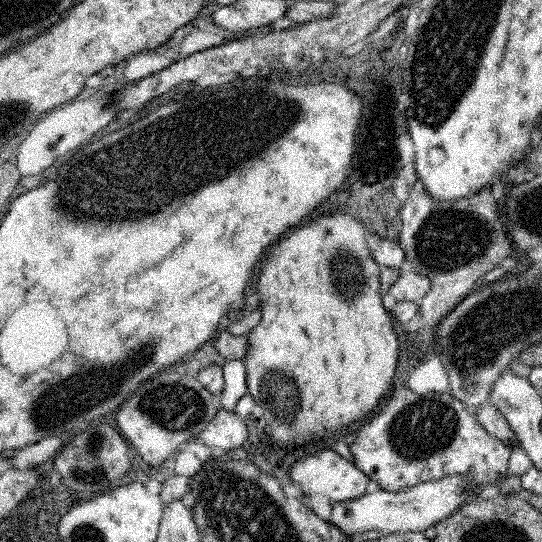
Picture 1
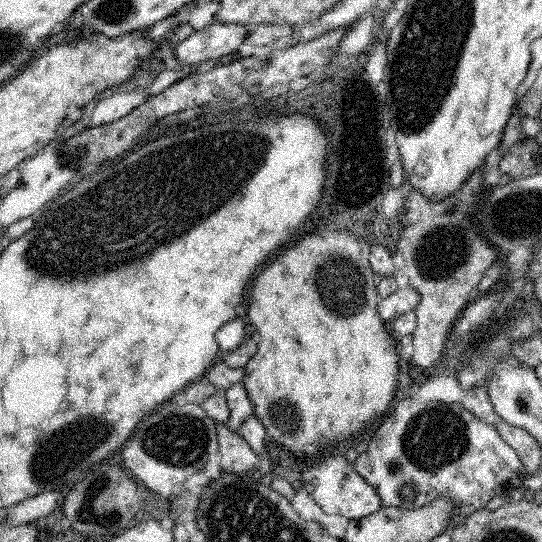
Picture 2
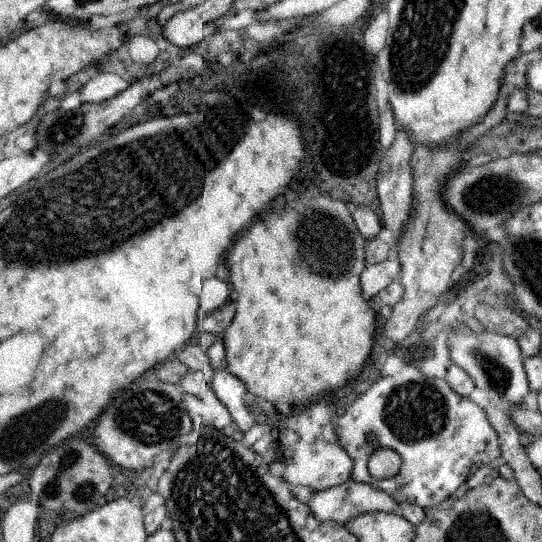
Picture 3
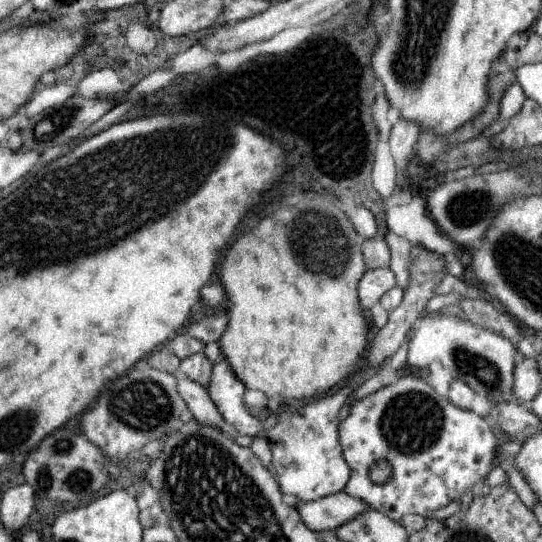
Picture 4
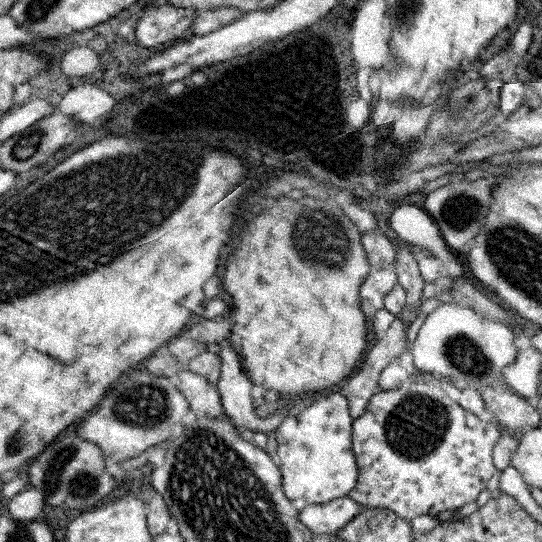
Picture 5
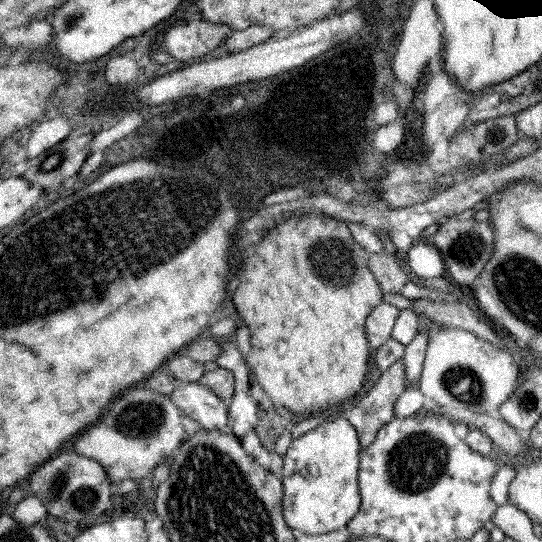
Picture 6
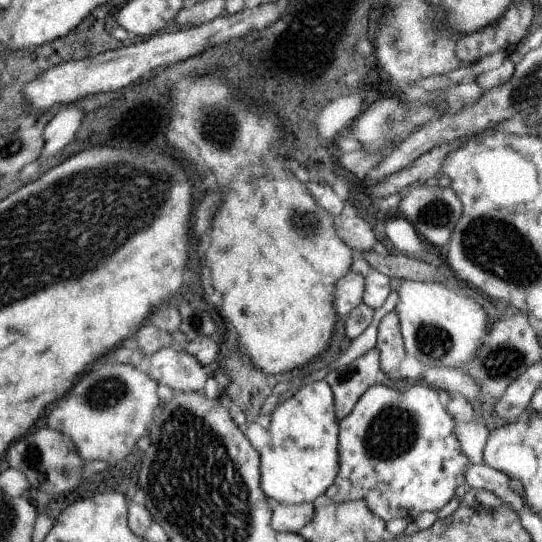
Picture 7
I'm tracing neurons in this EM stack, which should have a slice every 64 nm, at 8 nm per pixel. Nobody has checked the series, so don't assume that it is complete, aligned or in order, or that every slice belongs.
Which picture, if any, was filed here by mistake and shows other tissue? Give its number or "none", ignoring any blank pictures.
none

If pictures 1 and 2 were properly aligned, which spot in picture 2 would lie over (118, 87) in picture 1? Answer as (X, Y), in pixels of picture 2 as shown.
(101, 128)

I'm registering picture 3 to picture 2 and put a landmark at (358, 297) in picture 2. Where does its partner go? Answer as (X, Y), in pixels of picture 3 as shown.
(345, 267)

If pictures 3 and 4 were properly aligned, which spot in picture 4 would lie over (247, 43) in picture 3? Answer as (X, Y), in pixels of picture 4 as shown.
(247, 52)

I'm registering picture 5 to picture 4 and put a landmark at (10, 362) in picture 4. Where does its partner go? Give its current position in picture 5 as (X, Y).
(19, 370)

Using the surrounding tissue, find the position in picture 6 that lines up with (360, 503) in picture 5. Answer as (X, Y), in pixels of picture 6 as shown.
(363, 534)

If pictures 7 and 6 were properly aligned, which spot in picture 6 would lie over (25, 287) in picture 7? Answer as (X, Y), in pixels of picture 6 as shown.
(48, 309)

